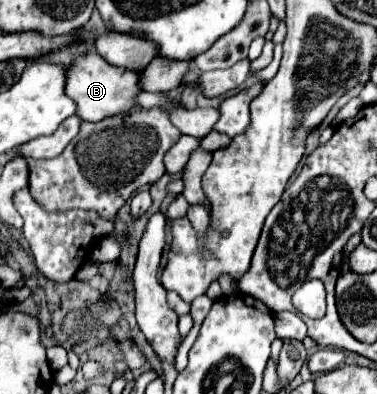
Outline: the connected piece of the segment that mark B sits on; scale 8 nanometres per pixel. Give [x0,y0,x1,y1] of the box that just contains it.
[66,52,142,122]

